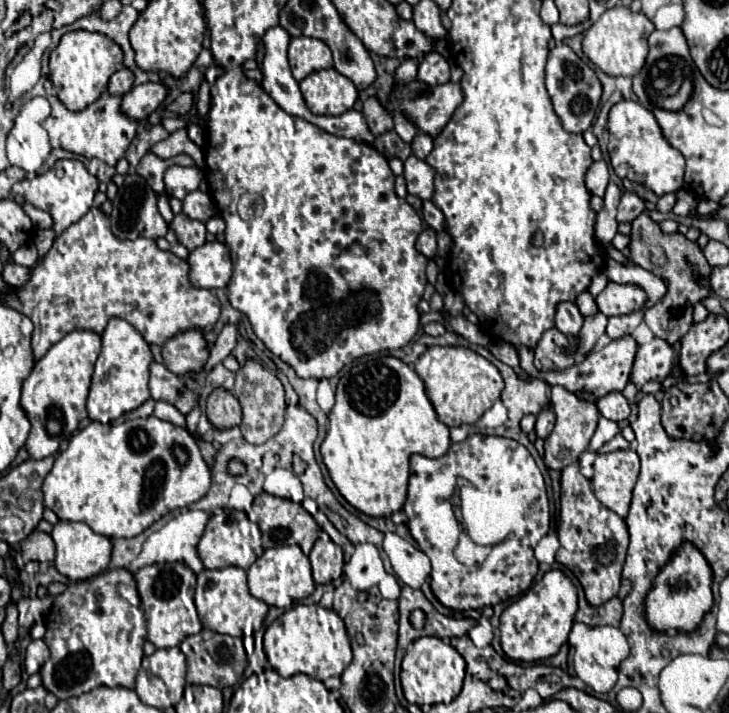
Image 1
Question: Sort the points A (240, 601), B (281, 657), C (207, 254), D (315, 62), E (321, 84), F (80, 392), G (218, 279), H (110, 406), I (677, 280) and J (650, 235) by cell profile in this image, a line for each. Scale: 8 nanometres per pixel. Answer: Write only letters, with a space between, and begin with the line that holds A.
A
B
C G
D
E
F
H
I J

